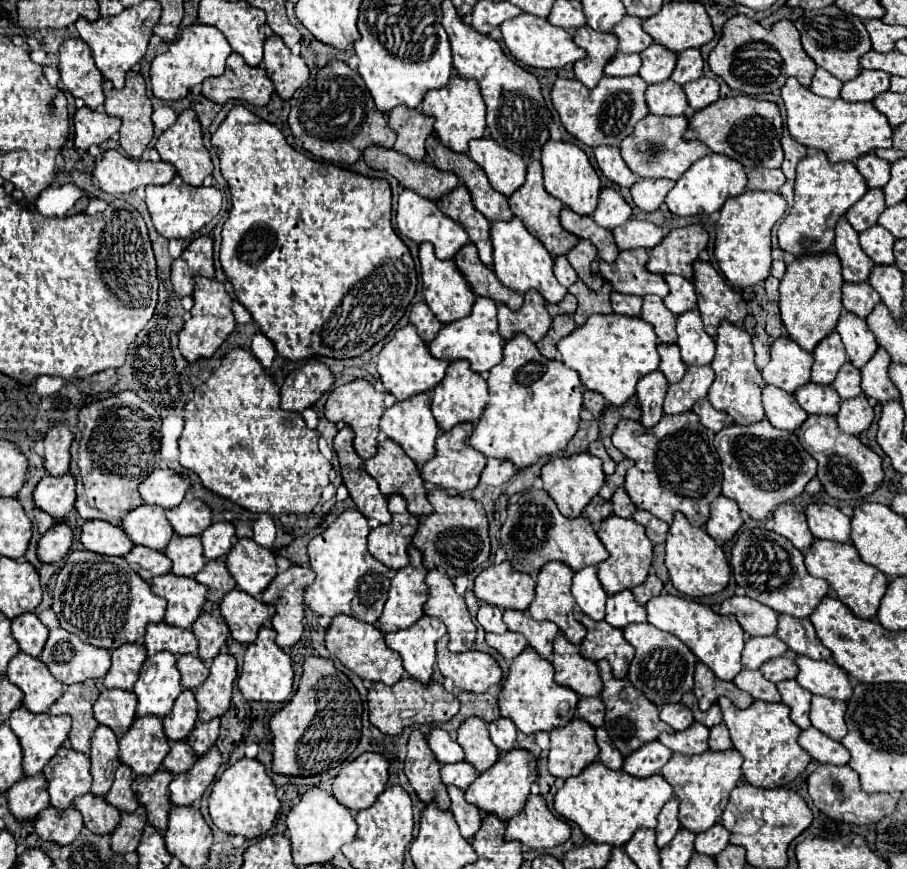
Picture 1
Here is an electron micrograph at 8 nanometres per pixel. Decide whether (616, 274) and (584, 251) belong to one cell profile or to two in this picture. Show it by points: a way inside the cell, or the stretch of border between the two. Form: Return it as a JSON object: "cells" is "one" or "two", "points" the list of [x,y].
{"cells":"two","points":[[598,259],[592,263],[591,268],[595,274],[600,274],[600,277],[602,277],[602,279],[605,280],[606,283]]}

